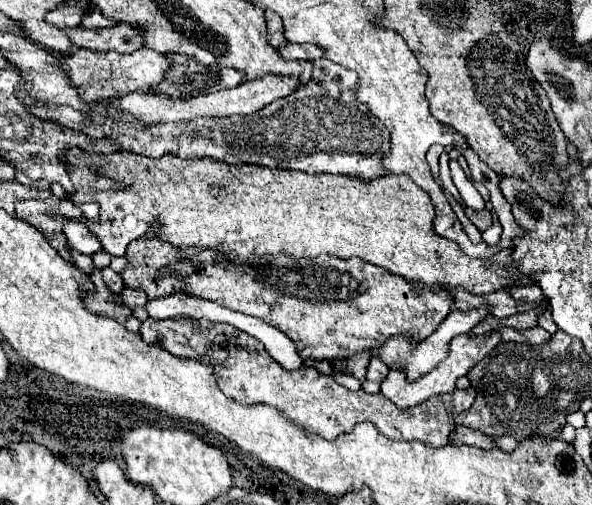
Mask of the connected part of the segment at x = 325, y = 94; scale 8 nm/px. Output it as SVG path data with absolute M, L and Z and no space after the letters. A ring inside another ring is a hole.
M327 59L313 61L313 79L309 85L299 87L289 97L281 97L269 103L265 109L253 115L235 115L235 117L217 117L217 119L195 119L195 121L175 121L175 123L159 123L159 125L143 125L143 121L135 121L131 113L119 113L119 109L111 109L109 103L99 103L91 113L81 113L71 107L47 107L43 103L25 103L23 107L39 117L73 131L81 131L91 139L107 137L113 141L117 151L137 153L145 157L161 157L165 153L185 157L185 159L203 159L209 157L213 161L223 161L229 165L263 165L263 167L277 167L277 169L293 169L303 173L341 173L341 175L363 175L367 179L383 177L385 171L381 167L381 157L389 151L389 133L387 127L371 117L367 105L359 103L351 89L357 85L357 73L351 73Z

